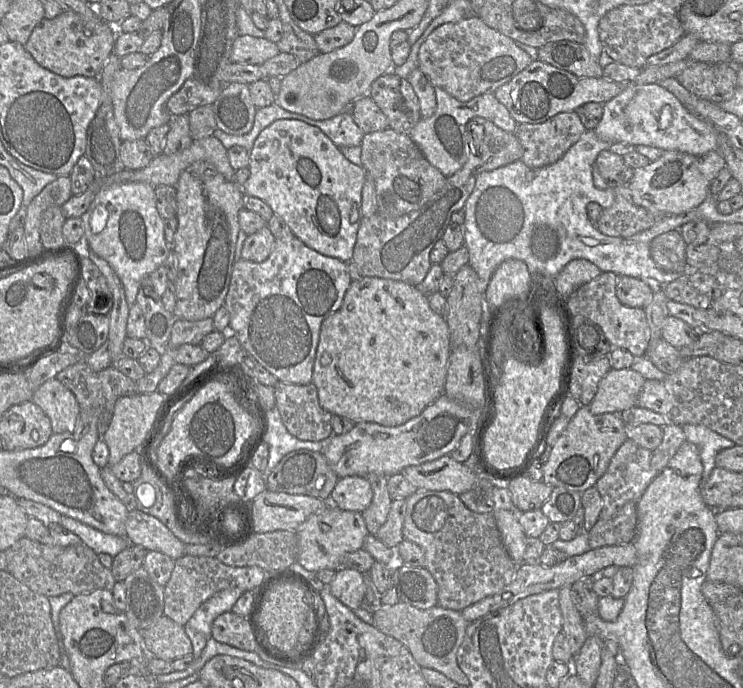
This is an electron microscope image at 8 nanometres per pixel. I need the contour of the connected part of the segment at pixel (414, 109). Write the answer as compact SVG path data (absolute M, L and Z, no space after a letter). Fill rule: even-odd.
M389 71L372 83L368 95L386 116L388 128L410 136L421 114L419 100L406 79Z

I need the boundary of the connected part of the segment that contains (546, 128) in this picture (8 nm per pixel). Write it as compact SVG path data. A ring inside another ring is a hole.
M563 112L543 123L518 124L515 134L523 148L521 160L530 168L557 162L585 133L577 112Z

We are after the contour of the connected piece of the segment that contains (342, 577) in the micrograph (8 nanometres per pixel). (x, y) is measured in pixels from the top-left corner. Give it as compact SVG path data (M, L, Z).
M340 568L329 585L335 598L351 610L360 608L365 595L363 574L355 569Z

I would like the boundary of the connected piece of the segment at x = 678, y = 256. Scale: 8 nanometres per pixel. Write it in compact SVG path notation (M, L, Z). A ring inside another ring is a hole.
M670 230L651 241L651 257L655 264L665 271L688 272L686 245L679 230Z

